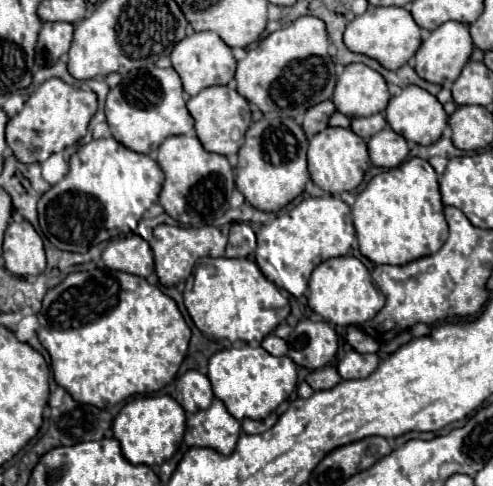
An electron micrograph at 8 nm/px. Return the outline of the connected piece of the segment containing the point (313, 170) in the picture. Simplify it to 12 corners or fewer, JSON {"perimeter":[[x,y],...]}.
{"perimeter":[[352,129],[310,139],[312,181],[332,195],[362,183],[370,157]]}

